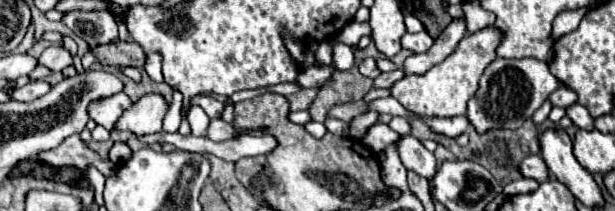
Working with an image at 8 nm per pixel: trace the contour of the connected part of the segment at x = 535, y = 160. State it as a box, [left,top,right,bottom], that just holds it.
[520,155,550,183]

